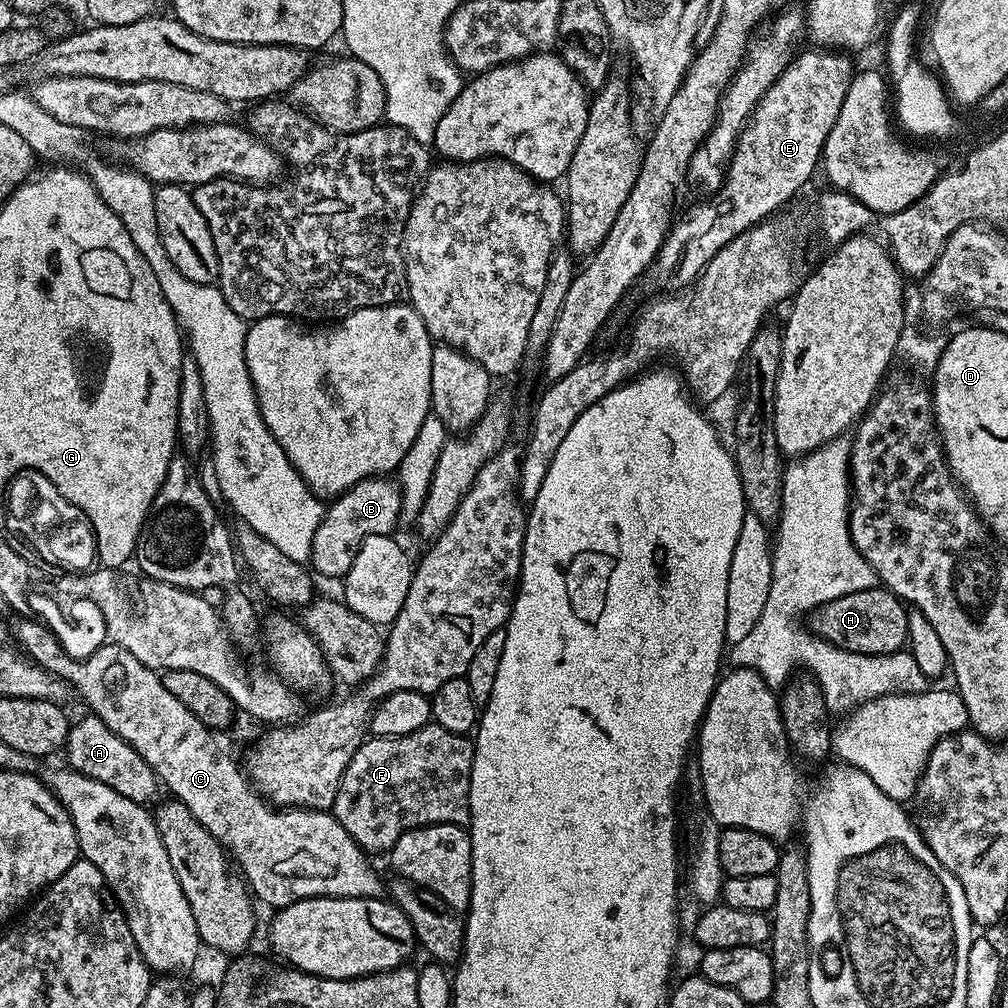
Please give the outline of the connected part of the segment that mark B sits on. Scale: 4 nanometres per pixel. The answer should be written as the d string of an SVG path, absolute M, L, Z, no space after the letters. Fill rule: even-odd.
M372 476L369 480L359 480L353 488L340 493L325 507L312 543L310 564L315 575L344 577L350 566L354 566L354 558L358 558L362 542L366 542L368 536L393 535L397 531L396 523L401 523L401 520L400 489L395 479Z

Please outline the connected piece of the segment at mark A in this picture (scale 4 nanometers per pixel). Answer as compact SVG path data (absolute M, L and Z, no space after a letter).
M84 714L80 721L73 723L68 729L68 741L65 742L63 755L68 755L67 767L72 771L82 774L86 778L94 778L94 782L102 782L110 786L110 790L118 790L122 798L130 798L134 802L147 805L148 800L156 796L156 791L161 791L160 779L156 777L156 772L150 770L146 758L134 750L114 730L106 726L96 716Z

